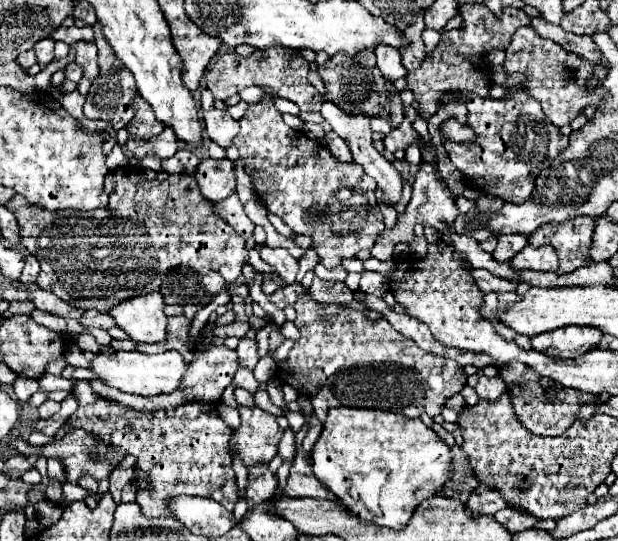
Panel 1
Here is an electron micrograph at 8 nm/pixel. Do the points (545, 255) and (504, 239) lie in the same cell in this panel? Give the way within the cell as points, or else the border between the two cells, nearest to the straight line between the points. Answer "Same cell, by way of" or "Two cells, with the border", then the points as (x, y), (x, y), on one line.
Two cells, with the border (509, 263), (511, 261), (511, 258), (515, 257), (515, 254), (518, 254), (525, 246), (528, 246), (529, 244)

